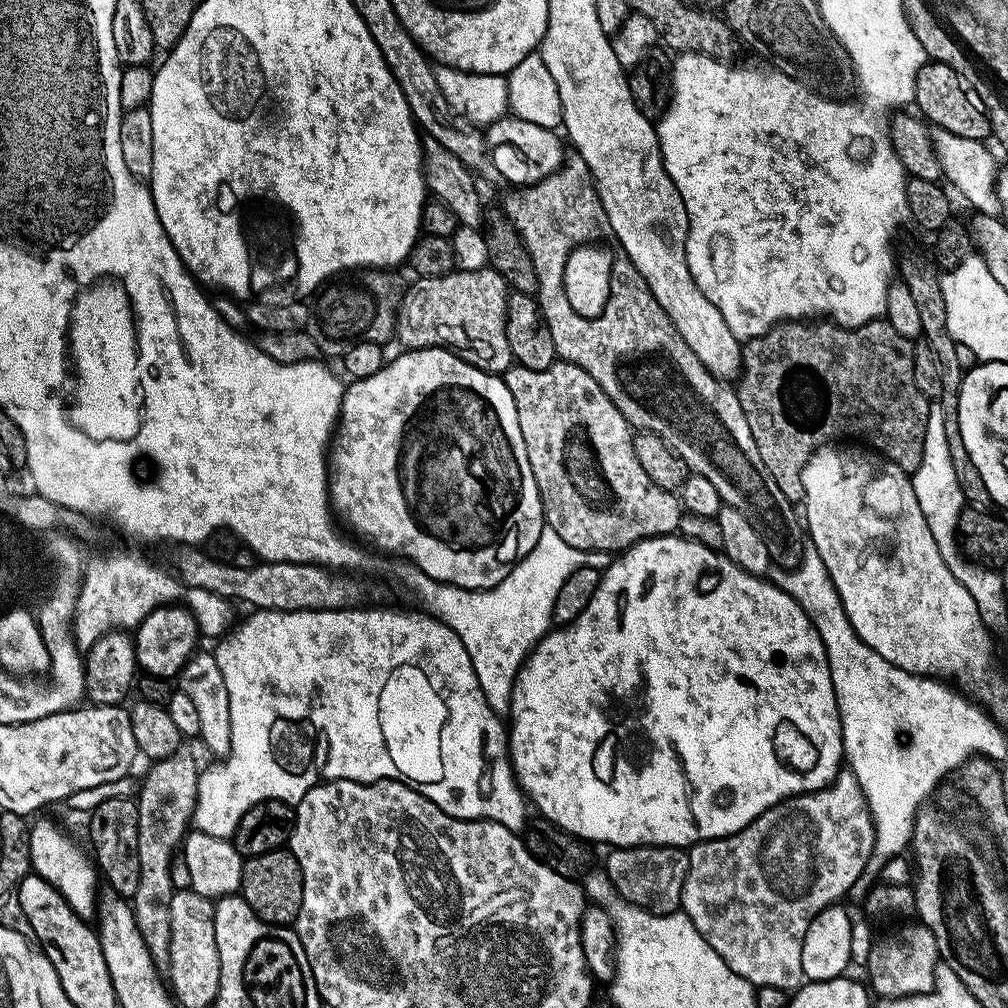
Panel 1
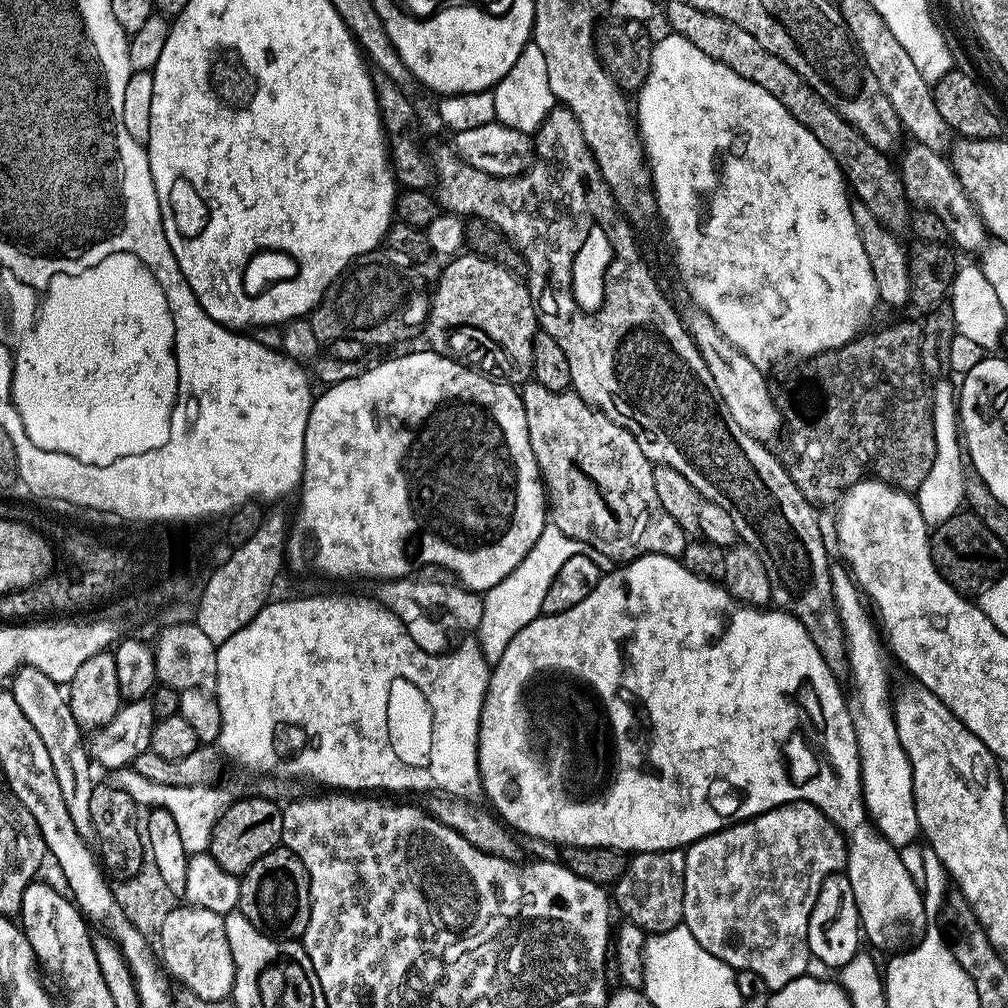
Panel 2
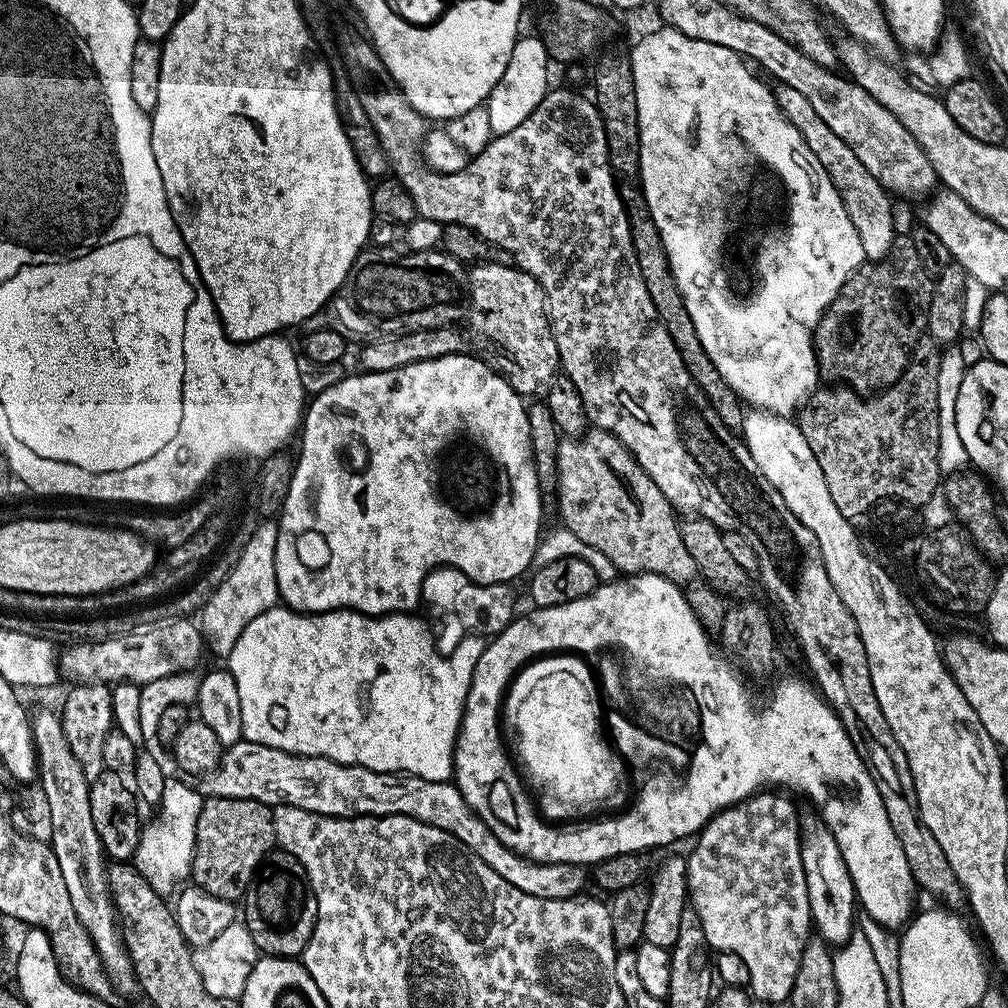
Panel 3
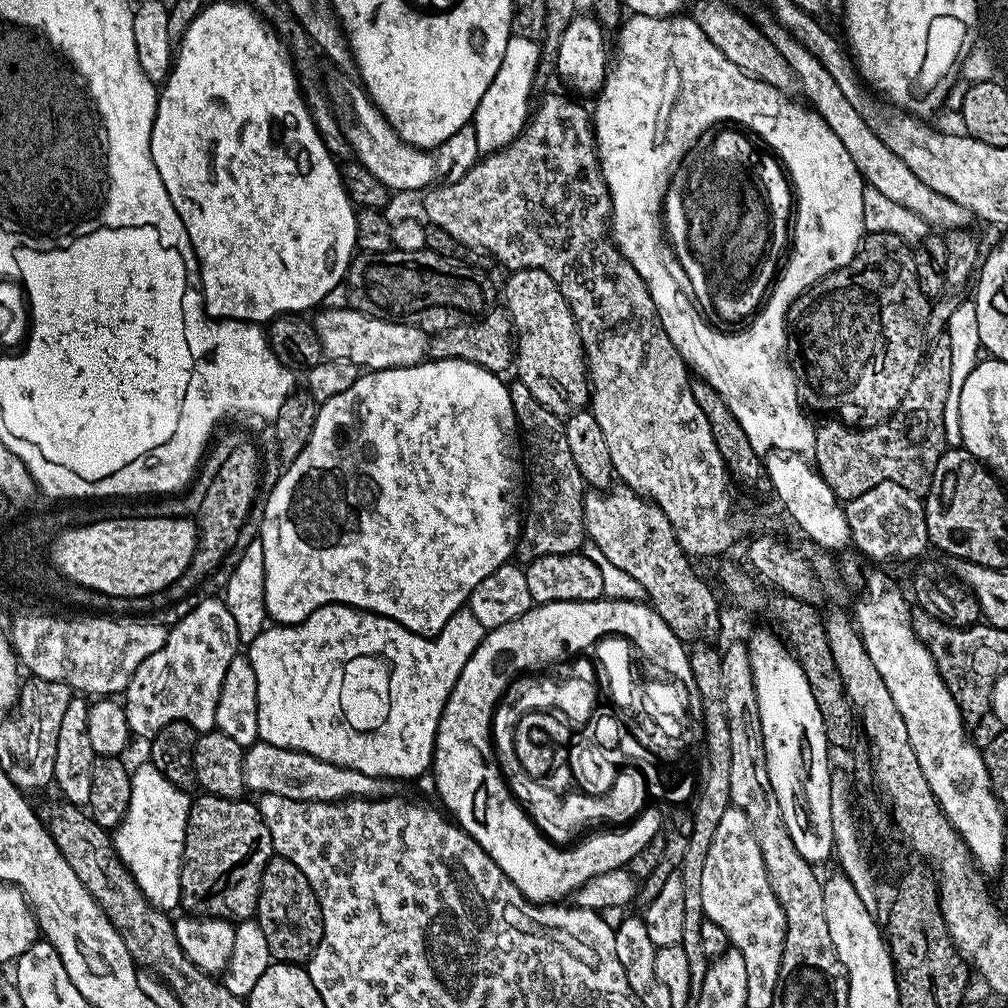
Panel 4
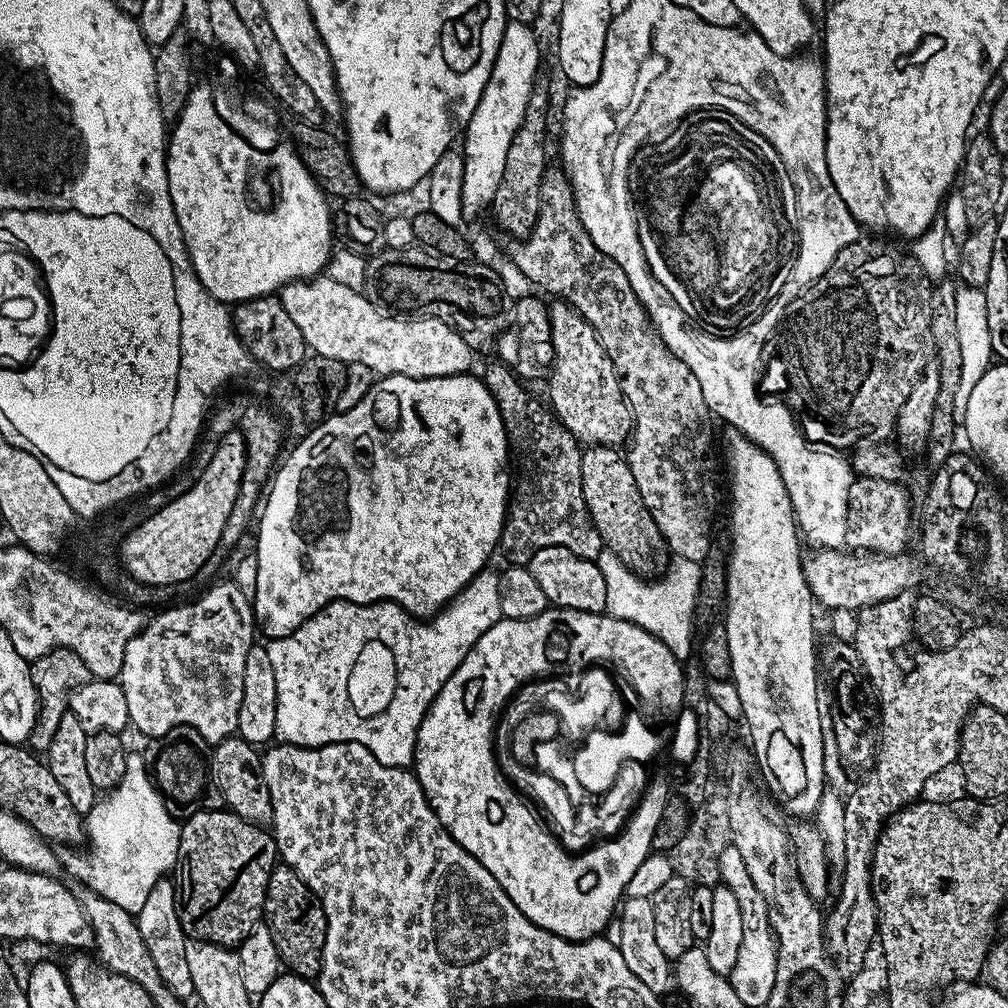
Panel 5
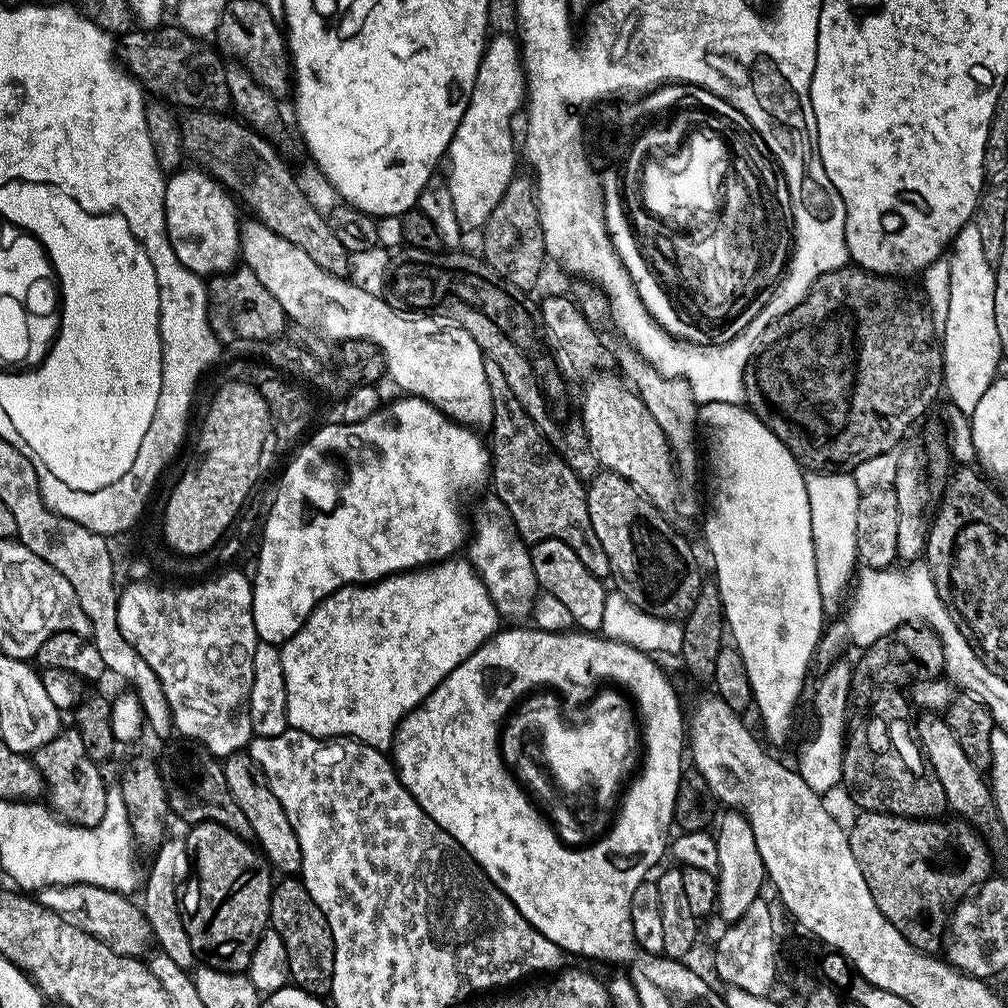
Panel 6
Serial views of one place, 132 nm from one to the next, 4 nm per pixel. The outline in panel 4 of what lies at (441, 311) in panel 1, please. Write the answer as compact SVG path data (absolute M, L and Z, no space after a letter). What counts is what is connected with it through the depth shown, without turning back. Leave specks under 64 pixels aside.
M519 268L504 284L504 304L514 333L514 372L516 378L526 386L526 390L538 399L556 416L566 418L576 411L585 409L591 399L591 387L588 382L587 365L584 362L584 347L580 332L576 329L576 320L565 296L558 290L554 278L537 268Z

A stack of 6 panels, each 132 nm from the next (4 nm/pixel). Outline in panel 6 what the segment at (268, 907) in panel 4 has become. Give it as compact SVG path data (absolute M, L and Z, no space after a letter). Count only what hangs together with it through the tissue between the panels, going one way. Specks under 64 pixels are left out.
M284 878L272 889L270 926L286 946L288 974L295 987L306 990L311 996L327 997L332 991L334 978L334 938L326 922L326 914L318 910L314 898L306 890L303 880Z

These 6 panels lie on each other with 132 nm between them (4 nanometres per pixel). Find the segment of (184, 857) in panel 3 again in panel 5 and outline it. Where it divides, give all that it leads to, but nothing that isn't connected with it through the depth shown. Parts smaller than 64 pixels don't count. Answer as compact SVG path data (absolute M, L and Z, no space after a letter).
M130 753L126 758L126 774L116 788L107 793L86 814L86 845L88 853L68 850L62 856L62 864L68 867L68 872L76 880L81 880L87 891L96 892L102 898L114 902L114 906L122 906L122 910L133 914L142 910L150 890L156 883L175 869L180 855L180 824L177 817L170 811L165 799L153 784L149 765L145 757L138 753Z

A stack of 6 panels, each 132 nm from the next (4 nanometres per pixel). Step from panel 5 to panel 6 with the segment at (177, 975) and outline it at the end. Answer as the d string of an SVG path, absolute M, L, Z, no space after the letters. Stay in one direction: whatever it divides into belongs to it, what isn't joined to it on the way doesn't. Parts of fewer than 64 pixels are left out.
M168 838L155 849L153 856L156 857L152 860L152 869L149 872L147 869L146 879L142 884L144 917L148 919L148 928L152 931L155 943L160 943L159 951L166 953L173 962L178 962L178 966L191 969L197 963L198 958L190 946L190 938L186 938L182 911L182 885L190 875L188 849L183 839Z

